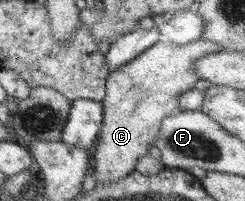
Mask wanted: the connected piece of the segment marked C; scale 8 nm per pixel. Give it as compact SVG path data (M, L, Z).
M200 39L187 45L158 42L128 64L110 71L106 79L105 97L100 102L102 126L96 152L92 156L98 184L117 182L135 170L136 161L154 146L162 120L180 113L180 94L194 89L198 81L196 60L204 58L204 54L220 51L224 51L224 47L210 39Z

